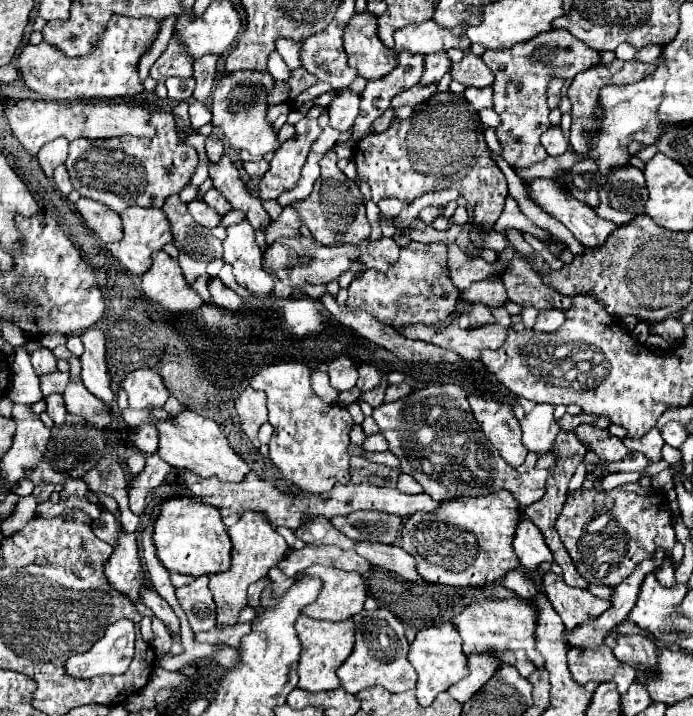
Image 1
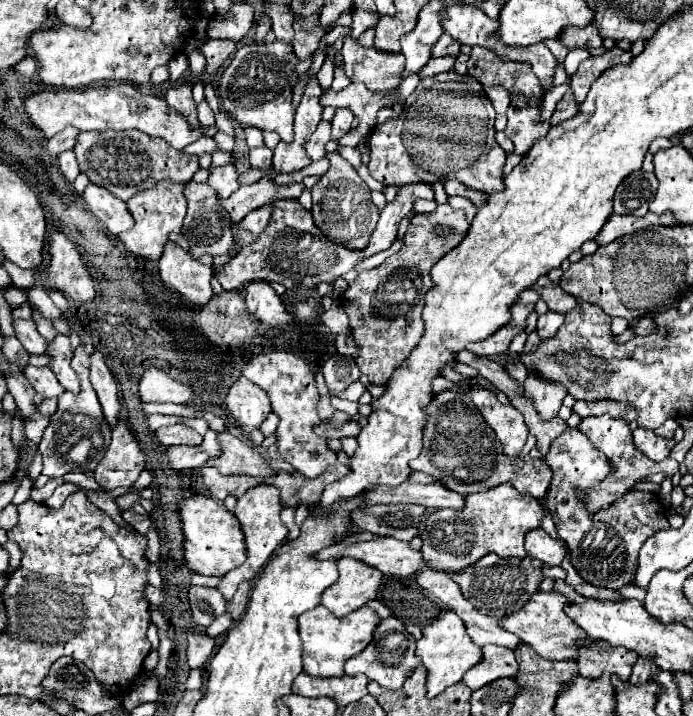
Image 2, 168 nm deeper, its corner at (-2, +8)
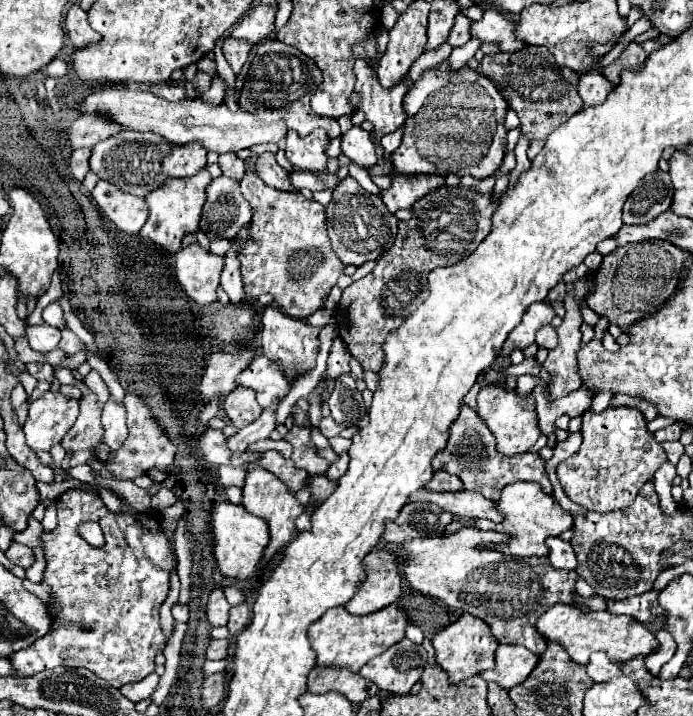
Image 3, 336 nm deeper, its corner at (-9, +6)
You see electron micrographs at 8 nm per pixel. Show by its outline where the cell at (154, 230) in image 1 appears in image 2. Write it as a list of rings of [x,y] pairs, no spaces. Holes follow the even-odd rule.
[[[161,180],[159,186],[139,192],[127,202],[129,212],[135,218],[135,226],[129,232],[119,234],[119,238],[129,252],[149,260],[159,260],[159,256],[163,254],[163,246],[169,240],[169,234],[181,232],[183,218],[187,212],[187,200],[183,196],[183,190],[185,190],[185,184],[173,184],[171,180]]]

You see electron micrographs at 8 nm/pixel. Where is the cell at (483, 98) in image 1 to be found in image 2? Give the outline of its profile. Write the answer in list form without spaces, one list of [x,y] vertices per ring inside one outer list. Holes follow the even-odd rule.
[[[501,86],[485,88],[485,92],[487,92],[487,98],[491,100],[491,104],[493,104],[495,112],[497,112],[497,114],[505,114],[505,110],[509,108],[509,102],[511,102],[509,92],[507,92],[507,90],[503,90]]]

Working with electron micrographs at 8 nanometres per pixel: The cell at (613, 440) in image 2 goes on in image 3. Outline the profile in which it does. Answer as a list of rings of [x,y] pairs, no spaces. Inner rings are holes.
[[[606,408],[600,414],[582,414],[582,446],[558,466],[558,480],[568,498],[586,510],[608,514],[628,508],[638,490],[668,460],[664,448],[646,430],[646,420],[636,408]]]

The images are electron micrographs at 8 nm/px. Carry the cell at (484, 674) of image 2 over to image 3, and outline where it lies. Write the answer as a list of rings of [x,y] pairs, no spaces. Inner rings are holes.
[[[500,644],[496,650],[496,666],[492,670],[482,672],[480,676],[486,682],[496,682],[498,686],[510,690],[512,686],[524,682],[532,672],[538,656],[522,646],[506,646]]]

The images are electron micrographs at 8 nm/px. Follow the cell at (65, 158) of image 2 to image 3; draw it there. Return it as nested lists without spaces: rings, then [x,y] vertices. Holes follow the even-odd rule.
[[[74,150],[72,152],[72,158],[70,158],[70,170],[72,170],[72,176],[76,180],[84,180],[84,176],[88,174],[88,158],[90,158],[90,150]]]

